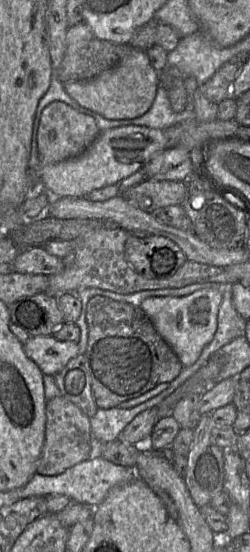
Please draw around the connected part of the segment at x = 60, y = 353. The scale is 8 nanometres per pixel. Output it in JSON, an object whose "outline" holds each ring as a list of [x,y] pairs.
{"outline":[[[52,335],[29,336],[23,344],[25,354],[44,375],[54,376],[68,361],[79,355],[78,342],[58,341]]]}

